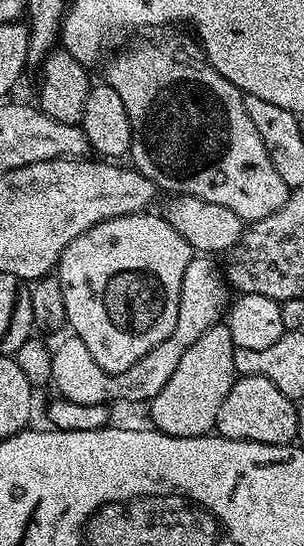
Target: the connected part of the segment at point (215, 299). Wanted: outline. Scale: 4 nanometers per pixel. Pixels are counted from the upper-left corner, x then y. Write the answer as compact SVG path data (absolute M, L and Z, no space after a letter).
M207 253L192 254L189 265L185 265L185 277L181 277L181 297L177 305L177 321L173 333L161 345L149 349L141 361L129 365L116 375L110 375L97 361L93 361L93 356L89 354L89 348L85 346L85 341L81 341L74 334L68 334L68 338L63 340L52 350L51 360L53 361L53 373L51 374L52 386L62 398L69 401L77 401L77 405L101 405L110 404L111 399L124 399L127 403L150 404L152 399L165 389L169 382L169 377L177 369L177 364L181 362L181 357L185 357L185 349L197 341L197 337L205 334L205 329L213 329L217 324L224 322L225 316L233 302L233 291L229 286L224 268L220 260Z

